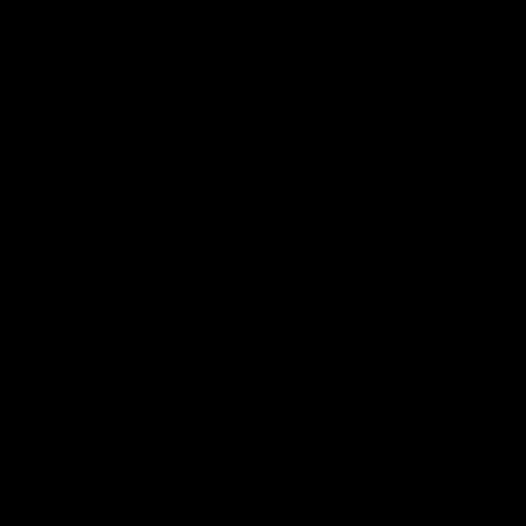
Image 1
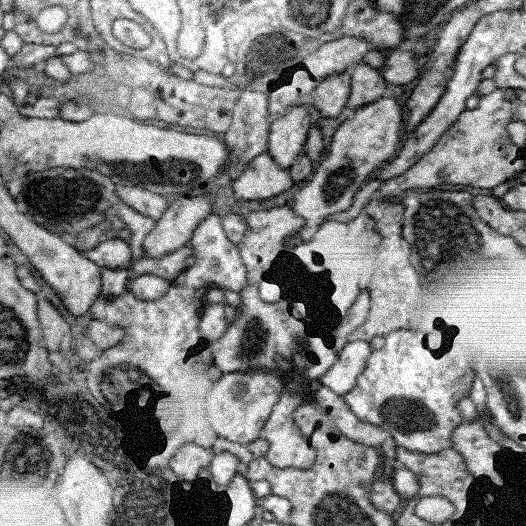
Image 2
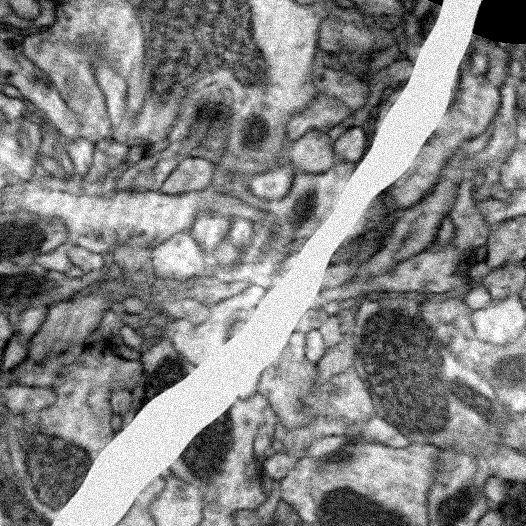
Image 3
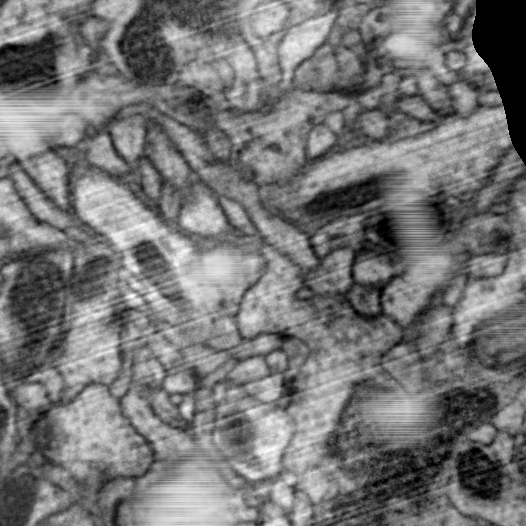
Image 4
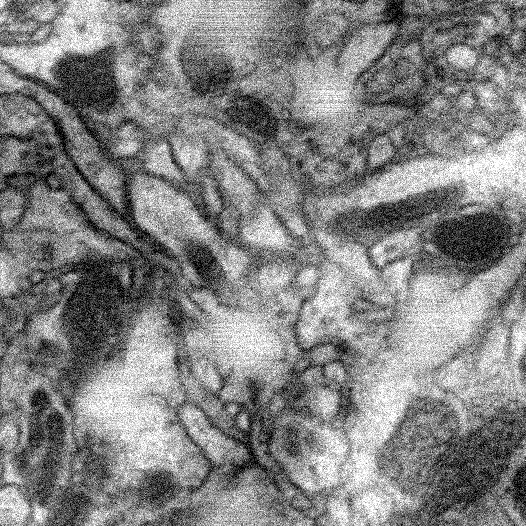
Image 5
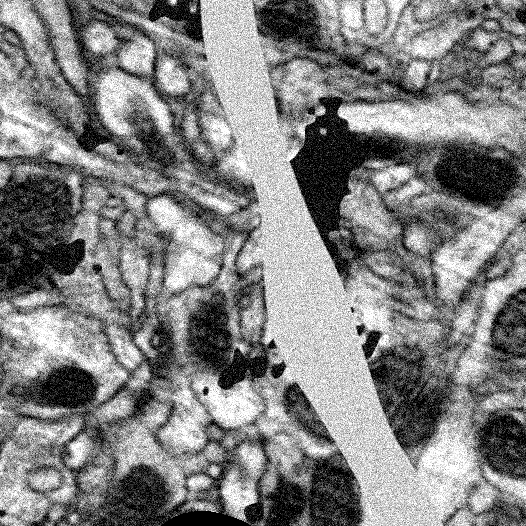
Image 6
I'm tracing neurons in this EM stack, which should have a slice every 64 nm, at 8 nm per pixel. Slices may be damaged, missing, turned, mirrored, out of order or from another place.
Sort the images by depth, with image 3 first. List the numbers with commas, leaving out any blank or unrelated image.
3, 6, 2, 5, 4

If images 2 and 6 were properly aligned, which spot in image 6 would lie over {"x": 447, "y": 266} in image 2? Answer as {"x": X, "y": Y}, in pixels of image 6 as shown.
{"x": 30, "y": 239}

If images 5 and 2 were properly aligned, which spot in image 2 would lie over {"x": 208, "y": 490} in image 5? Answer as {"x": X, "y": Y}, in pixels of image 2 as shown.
{"x": 351, "y": 423}

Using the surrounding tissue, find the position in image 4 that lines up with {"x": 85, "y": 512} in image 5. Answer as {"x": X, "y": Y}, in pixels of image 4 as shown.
{"x": 29, "y": 503}

